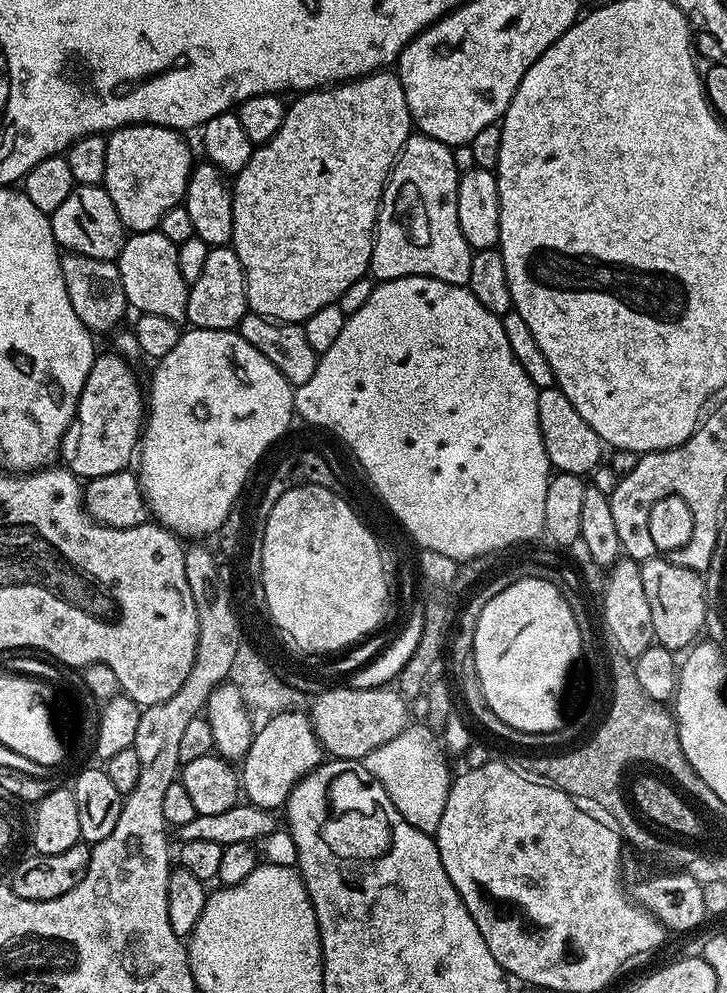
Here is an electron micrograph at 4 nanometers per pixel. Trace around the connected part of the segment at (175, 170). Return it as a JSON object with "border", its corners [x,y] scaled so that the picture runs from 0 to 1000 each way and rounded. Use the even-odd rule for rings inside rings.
{"border":[[[179,125],[147,138],[142,188],[151,195],[177,235],[219,231],[228,211],[250,204],[267,168],[264,153],[239,129],[216,125]]]}

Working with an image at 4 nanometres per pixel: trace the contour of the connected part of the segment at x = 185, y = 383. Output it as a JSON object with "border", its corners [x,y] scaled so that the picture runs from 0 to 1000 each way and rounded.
{"border":[[[260,329],[249,333],[243,342],[243,347],[226,360],[216,362],[209,375],[209,392],[201,395],[201,422],[195,428],[195,438],[190,448],[190,478],[193,481],[193,492],[198,498],[198,505],[204,508],[204,515],[212,521],[213,527],[223,532],[230,532],[232,536],[243,541],[264,540],[259,542],[281,542],[297,538],[303,535],[307,527],[311,526],[312,519],[319,512],[326,511],[325,503],[330,499],[330,494],[336,491],[336,486],[341,483],[341,478],[347,475],[347,470],[363,459],[363,454],[400,429],[404,424],[404,388],[395,383],[338,340],[331,338],[325,332],[283,332],[282,330]]]}

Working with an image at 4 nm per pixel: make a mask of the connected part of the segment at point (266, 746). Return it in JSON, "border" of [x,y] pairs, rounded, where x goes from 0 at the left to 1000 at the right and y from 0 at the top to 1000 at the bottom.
{"border":[[[403,715],[382,718],[366,731],[352,733],[343,755],[333,764],[327,780],[340,809],[385,816],[396,809],[396,801],[417,781],[425,781],[447,764],[448,758],[440,744],[432,739],[422,716]]]}

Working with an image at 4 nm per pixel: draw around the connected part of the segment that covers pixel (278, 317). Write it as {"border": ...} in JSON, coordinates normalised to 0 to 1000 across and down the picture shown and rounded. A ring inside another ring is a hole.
{"border":[[[539,70],[510,73],[508,77],[494,77],[491,81],[476,81],[448,89],[437,89],[413,95],[407,102],[395,106],[396,114],[377,139],[348,148],[344,163],[323,174],[319,190],[319,215],[322,228],[316,249],[327,256],[327,264],[336,269],[336,283],[341,289],[341,308],[354,318],[366,318],[388,326],[413,326],[426,316],[433,316],[443,308],[464,305],[470,296],[492,280],[508,277],[512,265],[512,243],[517,241],[517,221],[523,215],[523,201],[534,185],[534,176],[545,168],[545,161],[556,149],[556,144],[568,136],[567,116],[558,107],[558,95],[553,91],[549,76]]]}

